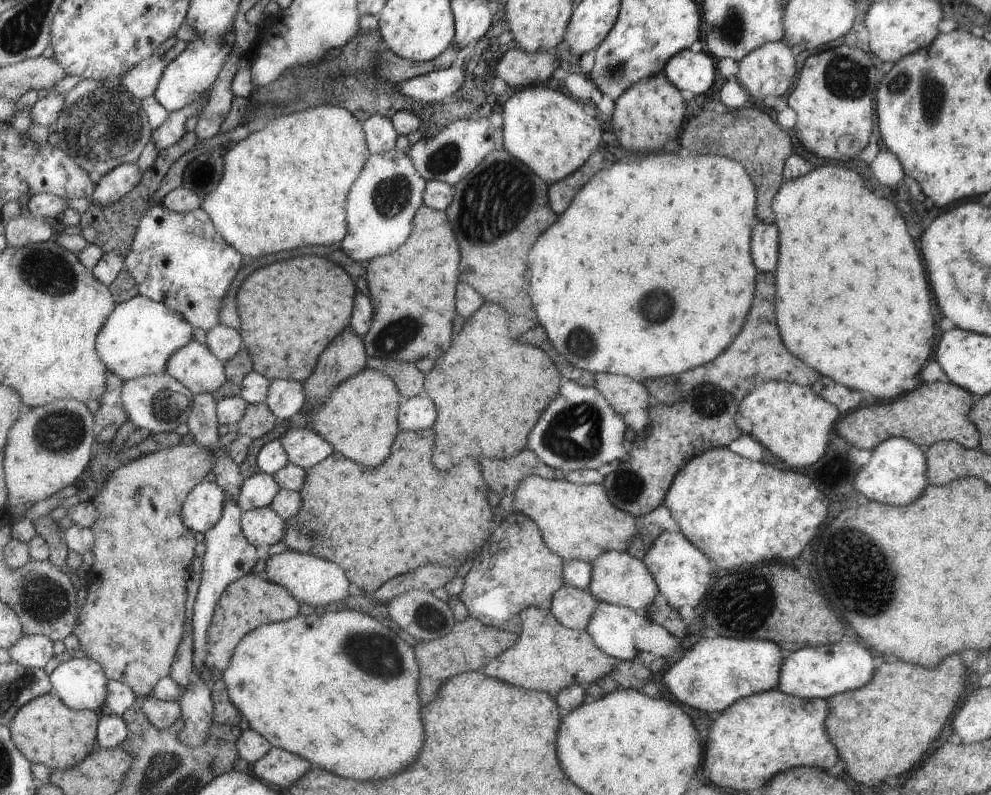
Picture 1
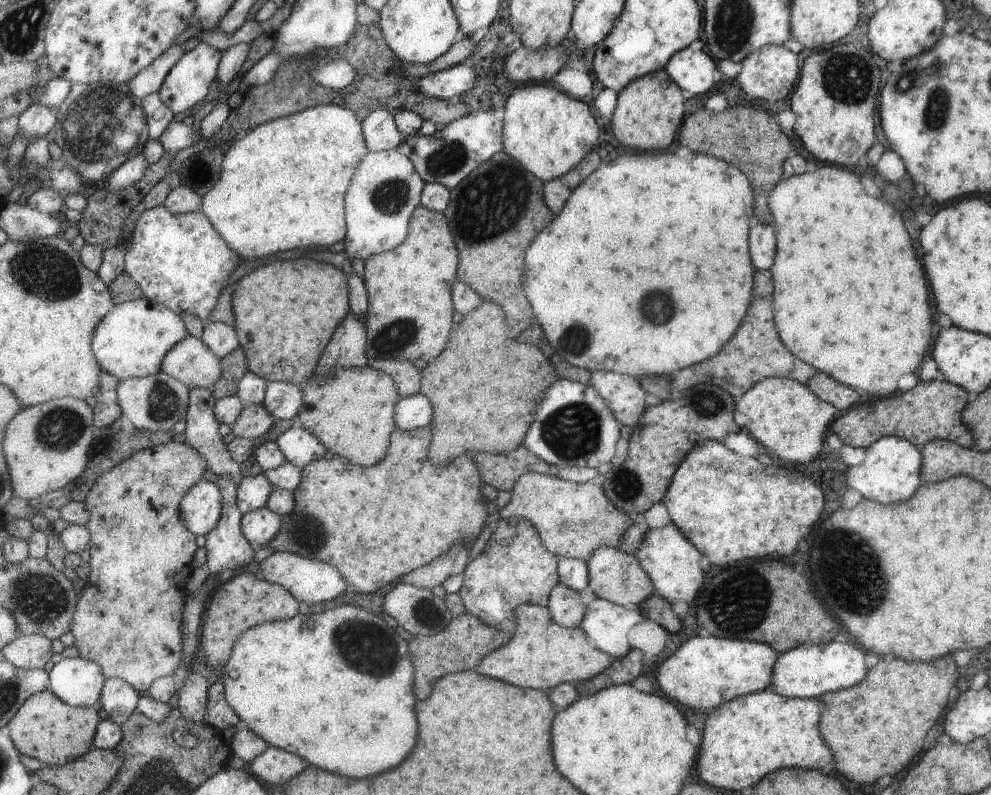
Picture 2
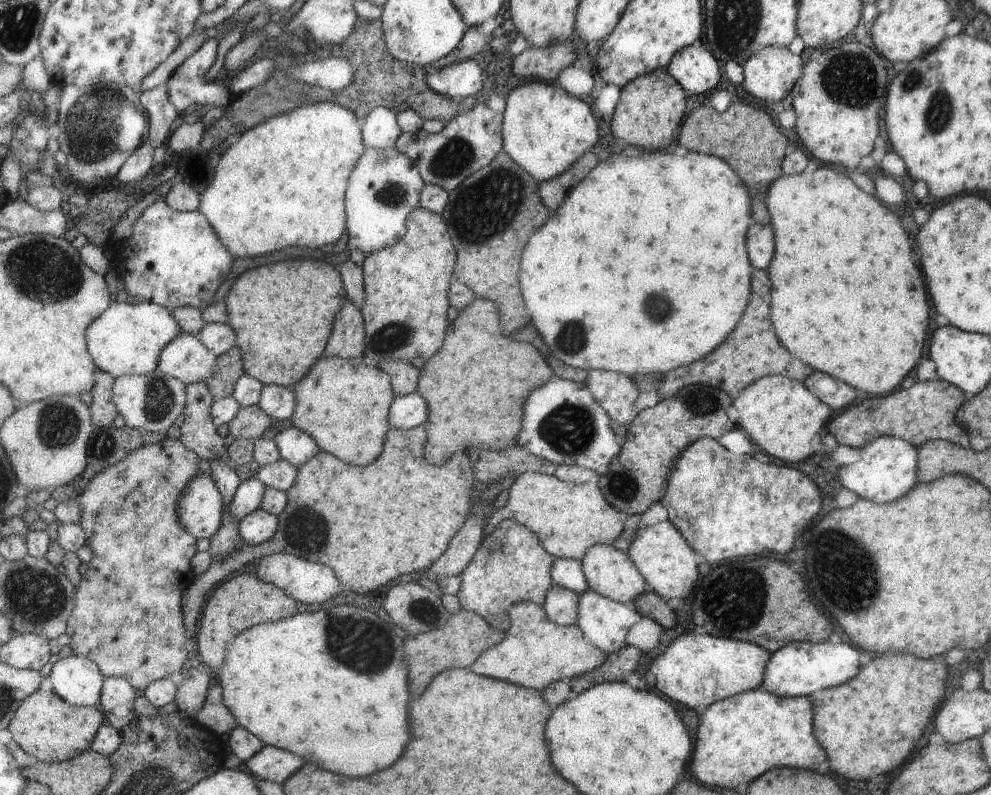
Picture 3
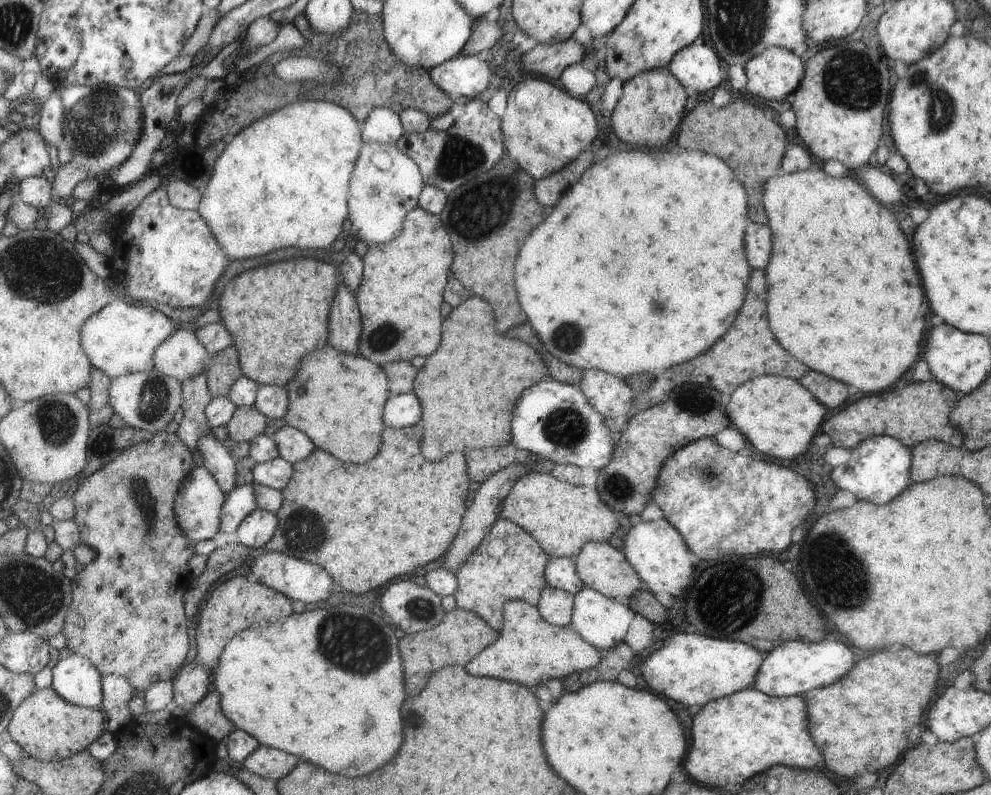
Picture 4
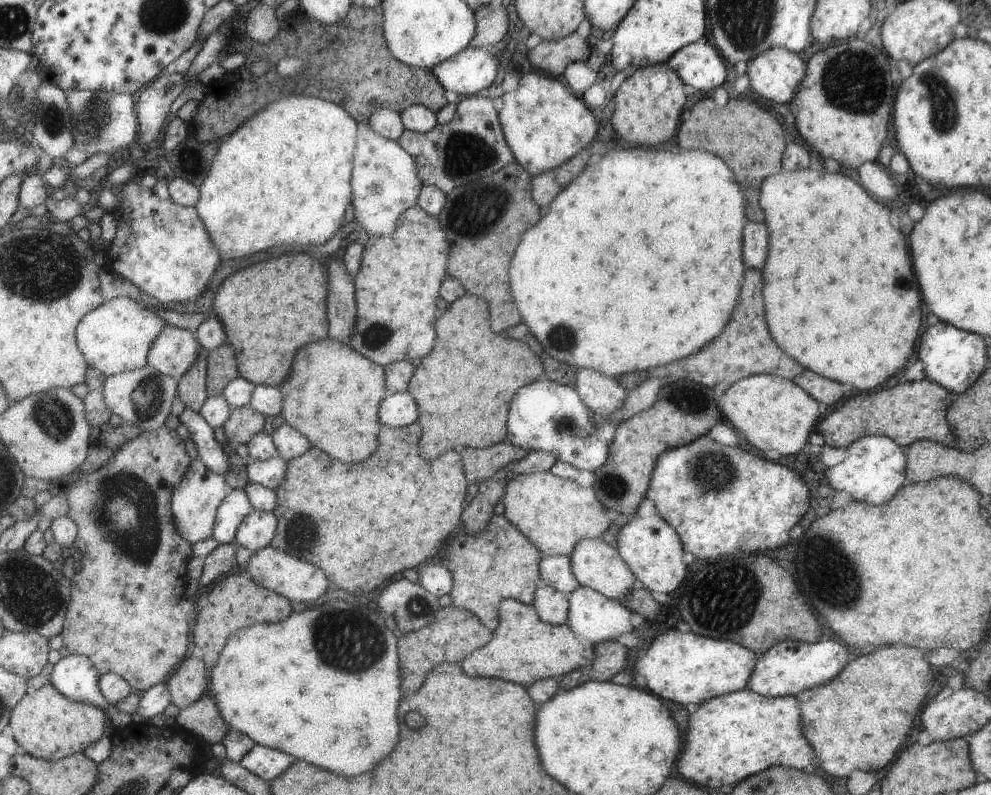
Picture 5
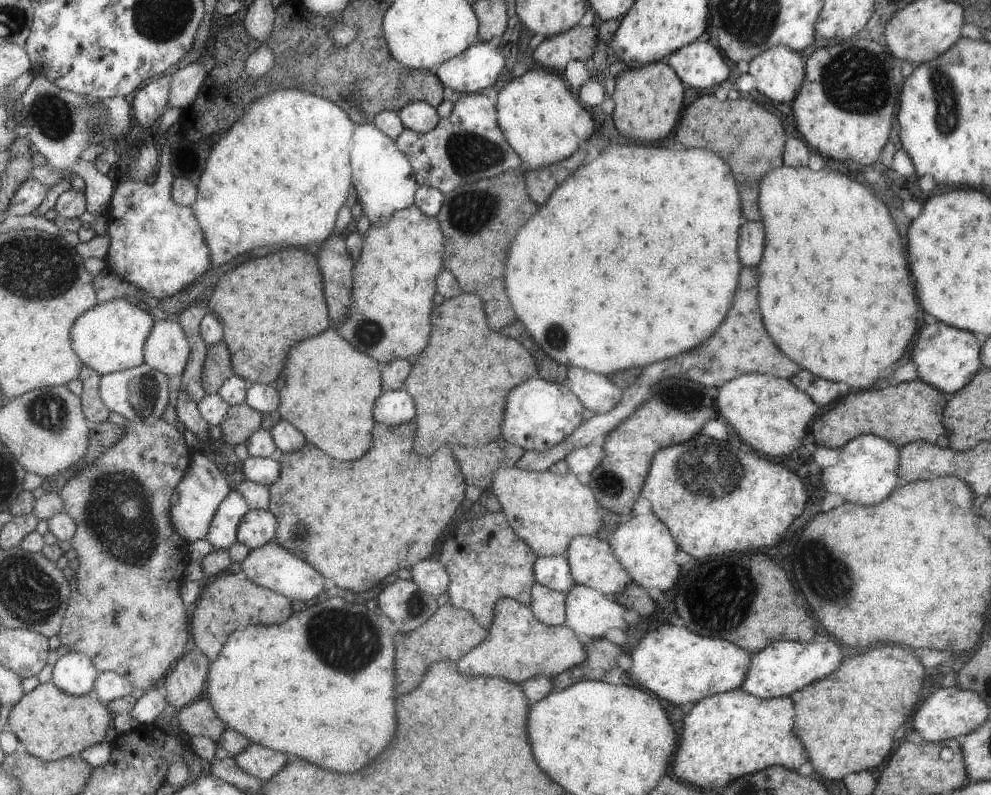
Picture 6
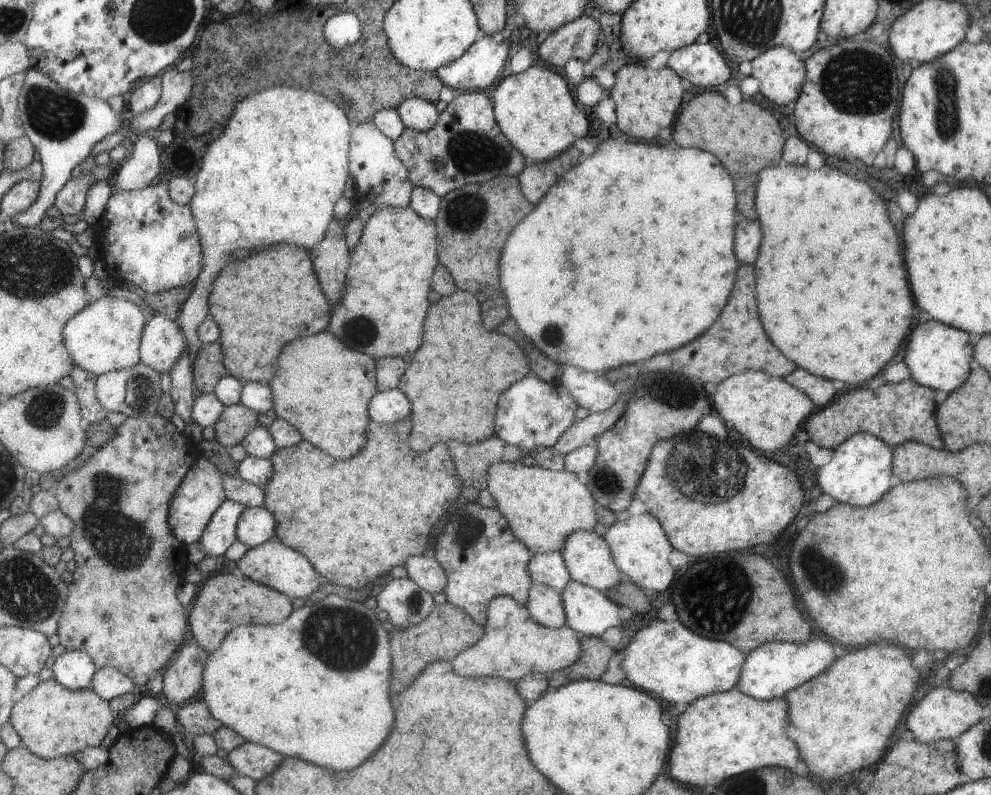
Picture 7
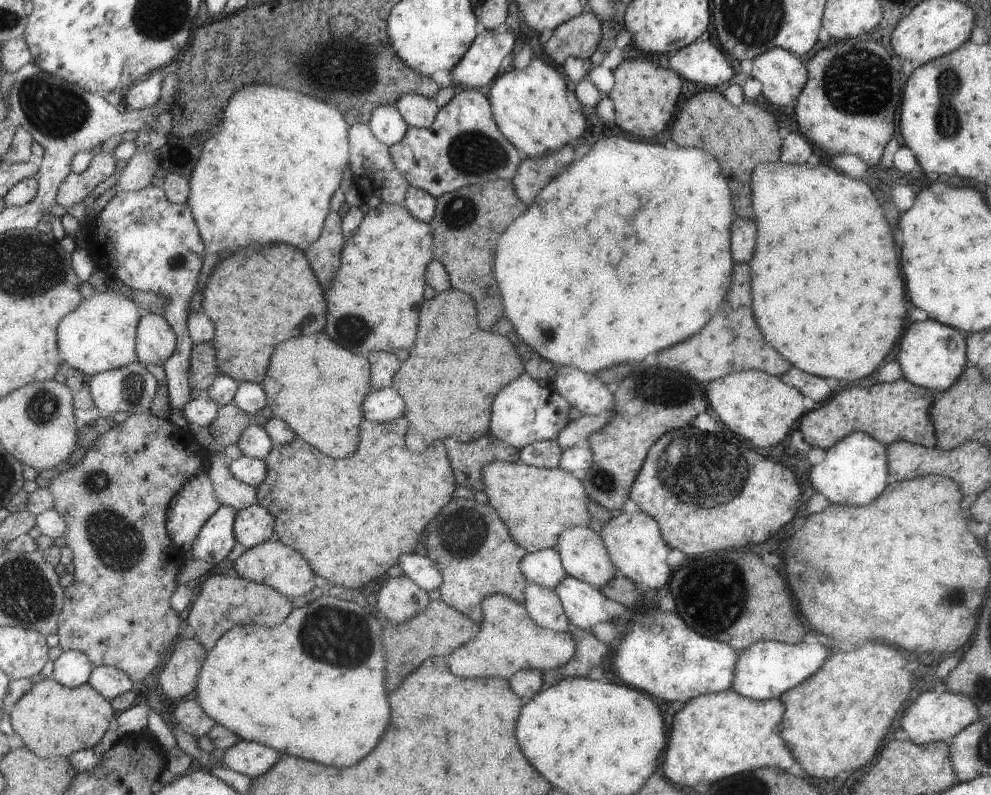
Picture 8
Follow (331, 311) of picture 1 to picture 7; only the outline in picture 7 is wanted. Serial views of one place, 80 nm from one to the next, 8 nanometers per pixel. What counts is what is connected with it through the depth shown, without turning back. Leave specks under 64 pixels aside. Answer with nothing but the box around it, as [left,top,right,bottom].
[210,243,331,384]

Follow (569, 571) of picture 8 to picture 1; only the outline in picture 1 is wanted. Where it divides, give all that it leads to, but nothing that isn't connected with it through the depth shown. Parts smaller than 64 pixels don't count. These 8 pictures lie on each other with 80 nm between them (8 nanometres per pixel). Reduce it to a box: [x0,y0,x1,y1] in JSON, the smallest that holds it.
[588,551,659,613]

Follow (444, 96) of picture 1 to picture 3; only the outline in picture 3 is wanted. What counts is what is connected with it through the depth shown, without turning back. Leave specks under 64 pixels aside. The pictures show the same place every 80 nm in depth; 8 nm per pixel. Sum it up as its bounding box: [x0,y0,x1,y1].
[428,59,485,99]

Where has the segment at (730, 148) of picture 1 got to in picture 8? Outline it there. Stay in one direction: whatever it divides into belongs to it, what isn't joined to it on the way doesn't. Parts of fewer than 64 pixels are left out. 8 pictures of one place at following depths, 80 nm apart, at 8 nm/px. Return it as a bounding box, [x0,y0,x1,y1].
[670,90,779,218]

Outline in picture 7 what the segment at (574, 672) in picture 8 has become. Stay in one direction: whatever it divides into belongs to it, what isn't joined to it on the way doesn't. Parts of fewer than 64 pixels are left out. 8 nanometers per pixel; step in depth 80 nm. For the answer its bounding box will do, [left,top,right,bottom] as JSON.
[561,636,615,680]

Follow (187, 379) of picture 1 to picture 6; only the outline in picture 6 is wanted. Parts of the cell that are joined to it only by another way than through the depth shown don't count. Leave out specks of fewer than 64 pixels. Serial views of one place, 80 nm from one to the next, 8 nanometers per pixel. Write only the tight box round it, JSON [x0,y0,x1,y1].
[145,320,191,377]

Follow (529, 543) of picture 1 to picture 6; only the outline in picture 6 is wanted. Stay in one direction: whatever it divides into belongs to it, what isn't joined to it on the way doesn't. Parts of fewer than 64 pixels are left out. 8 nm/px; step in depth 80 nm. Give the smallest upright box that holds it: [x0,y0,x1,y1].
[439,510,537,630]

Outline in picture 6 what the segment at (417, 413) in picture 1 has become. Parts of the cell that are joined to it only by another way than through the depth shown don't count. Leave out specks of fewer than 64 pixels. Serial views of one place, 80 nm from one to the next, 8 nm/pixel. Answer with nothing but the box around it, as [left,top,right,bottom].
[374,391,415,424]

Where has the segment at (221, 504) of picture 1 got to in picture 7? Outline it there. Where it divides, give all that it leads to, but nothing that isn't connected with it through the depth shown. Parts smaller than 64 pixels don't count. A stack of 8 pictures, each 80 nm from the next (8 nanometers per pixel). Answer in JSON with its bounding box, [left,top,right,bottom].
[170,455,226,545]

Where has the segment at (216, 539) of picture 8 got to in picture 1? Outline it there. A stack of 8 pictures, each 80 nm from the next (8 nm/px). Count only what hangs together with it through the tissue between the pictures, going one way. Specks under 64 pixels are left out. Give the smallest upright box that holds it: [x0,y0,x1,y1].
[238,472,282,512]

